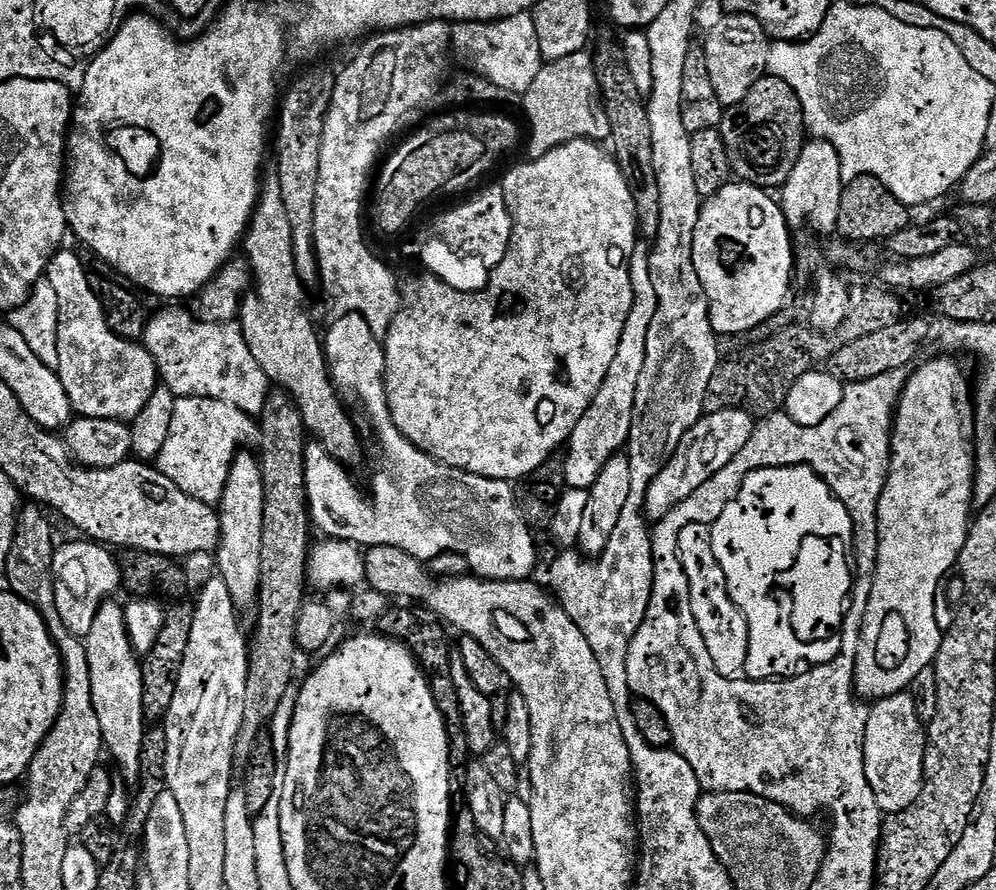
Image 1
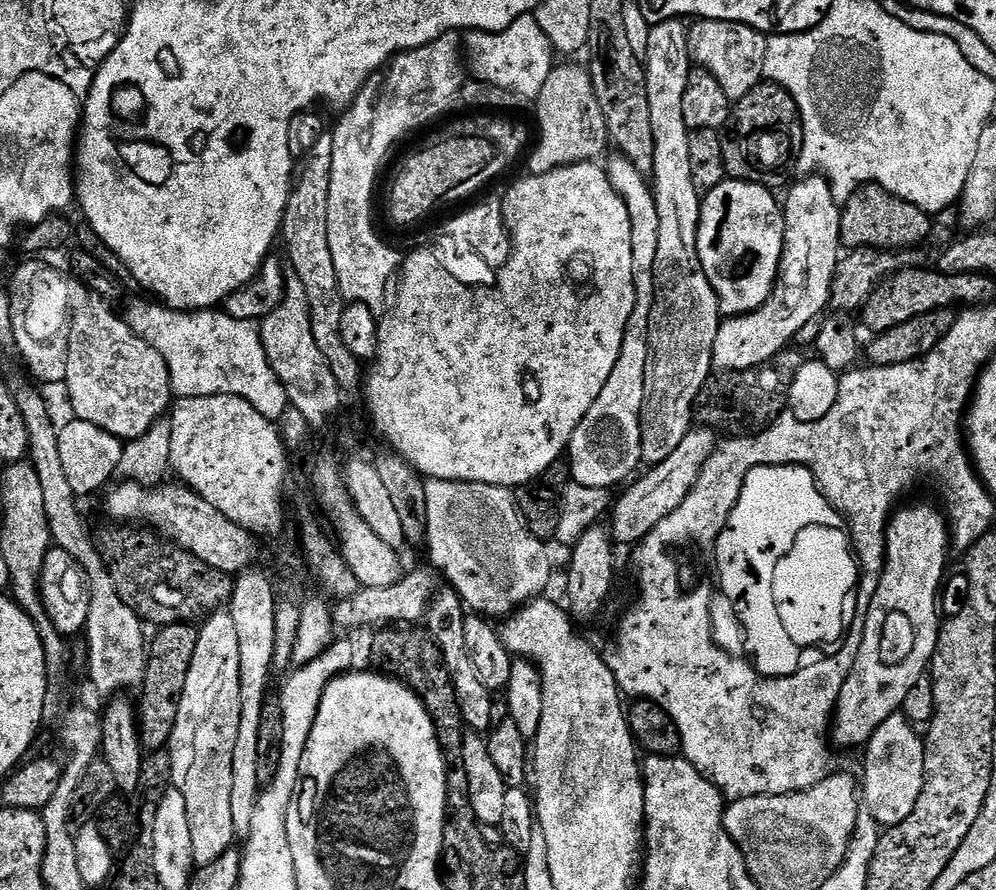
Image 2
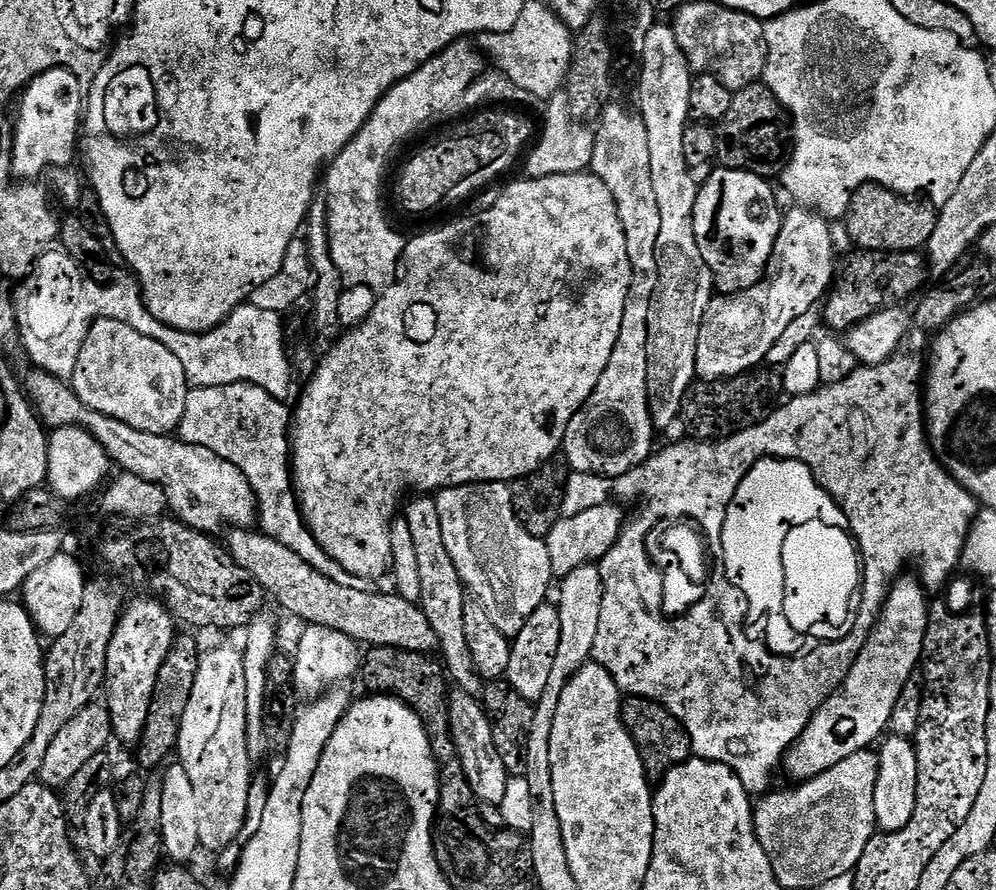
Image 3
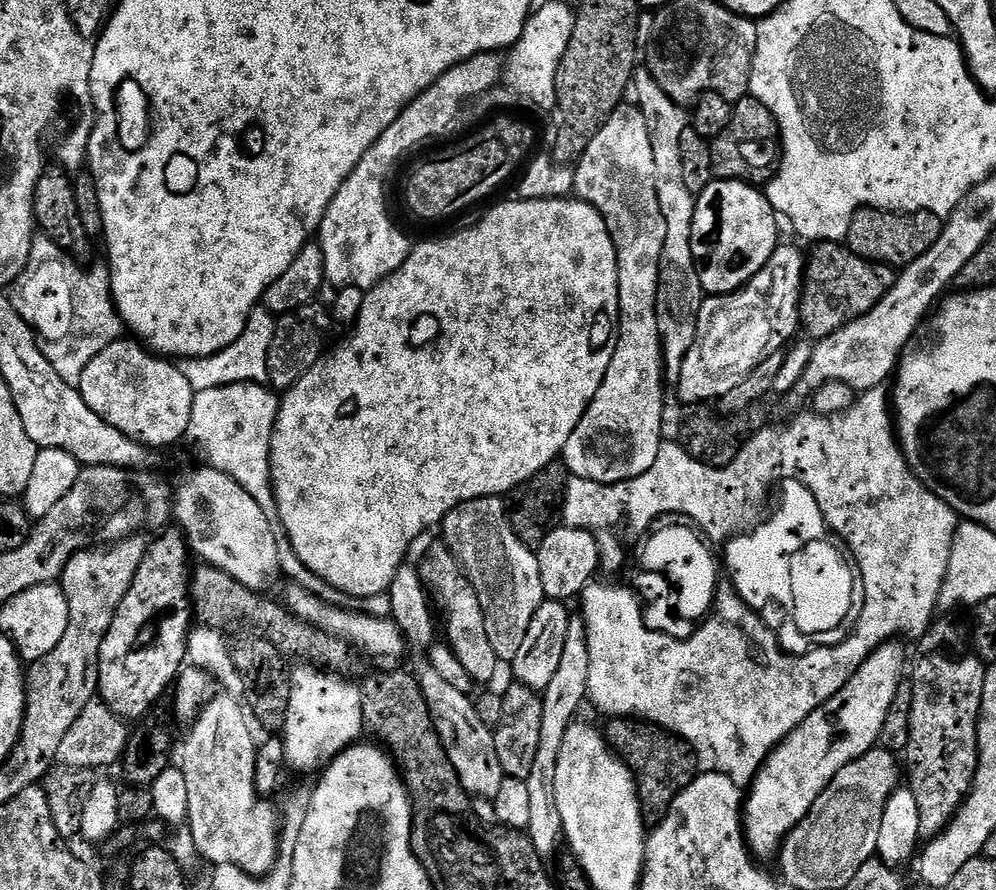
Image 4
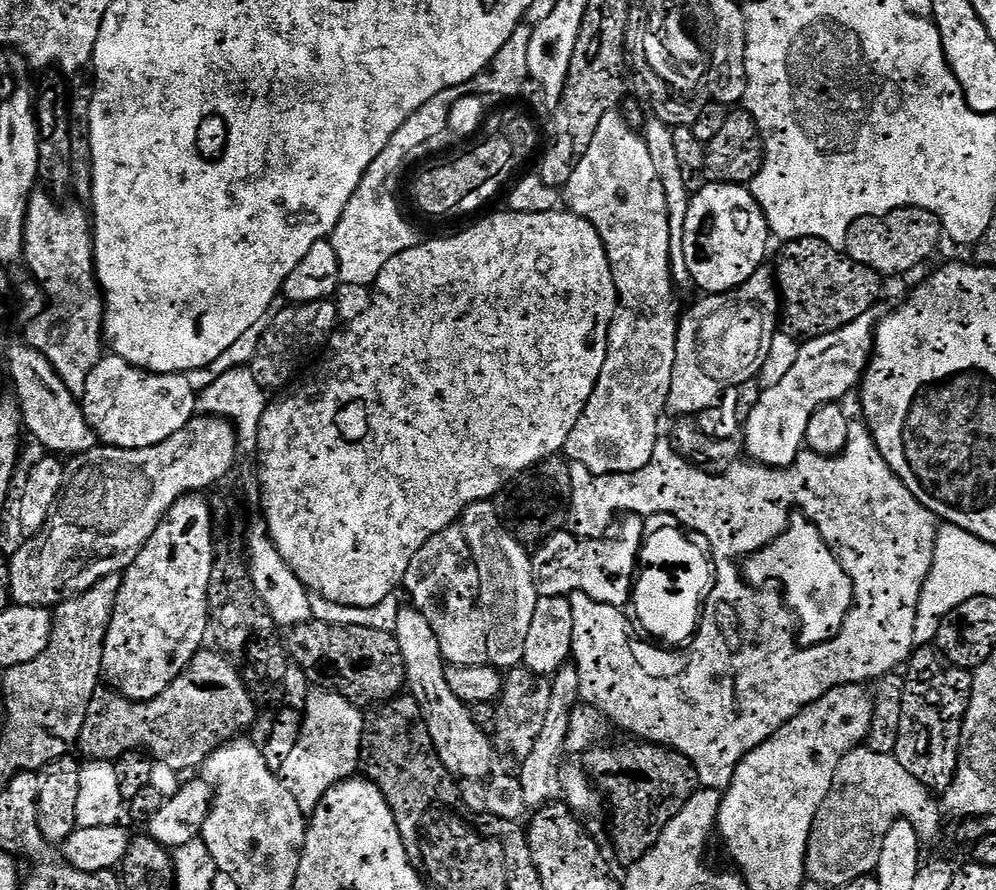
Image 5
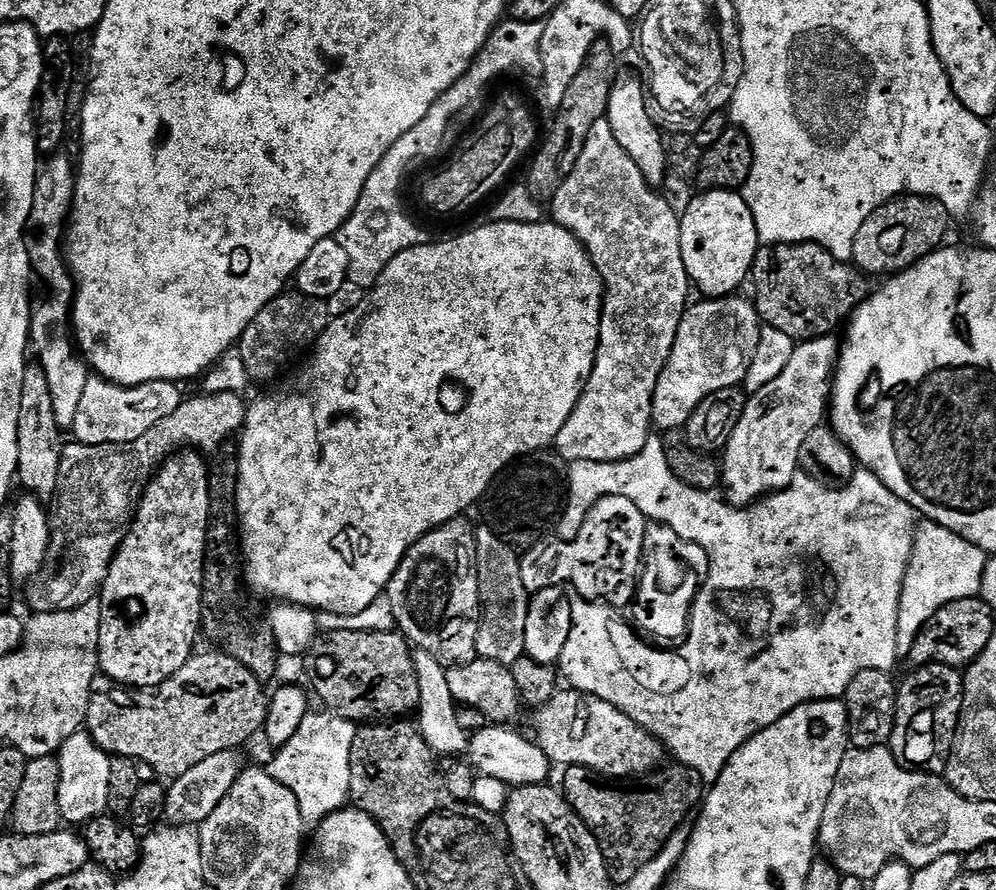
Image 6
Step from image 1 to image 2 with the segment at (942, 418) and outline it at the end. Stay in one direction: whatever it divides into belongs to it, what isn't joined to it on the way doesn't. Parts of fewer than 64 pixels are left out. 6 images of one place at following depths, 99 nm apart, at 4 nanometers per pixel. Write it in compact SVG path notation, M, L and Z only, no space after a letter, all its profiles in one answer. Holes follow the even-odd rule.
M932 504L900 506L888 521L884 572L870 602L860 649L830 725L831 743L833 740L840 748L867 745L874 730L903 709L900 707L907 702L912 687L929 671L942 627L942 616L936 613L936 595L950 553L948 521L937 508Z

